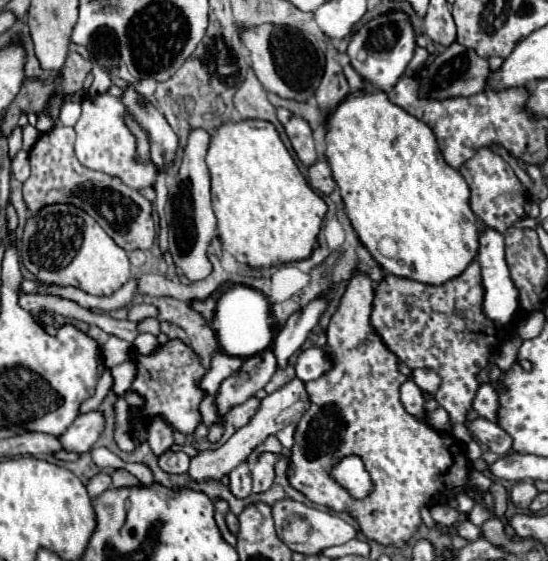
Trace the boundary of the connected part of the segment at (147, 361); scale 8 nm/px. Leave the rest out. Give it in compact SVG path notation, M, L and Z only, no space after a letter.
M169 339L165 345L159 345L151 355L141 355L137 351L131 353L137 375L129 387L131 393L137 393L143 397L141 407L129 407L129 423L135 419L153 419L161 417L165 419L175 431L183 435L193 435L195 429L201 425L201 413L199 403L207 395L203 389L199 389L199 381L203 379L203 373L207 371L199 359L199 355L181 339Z

